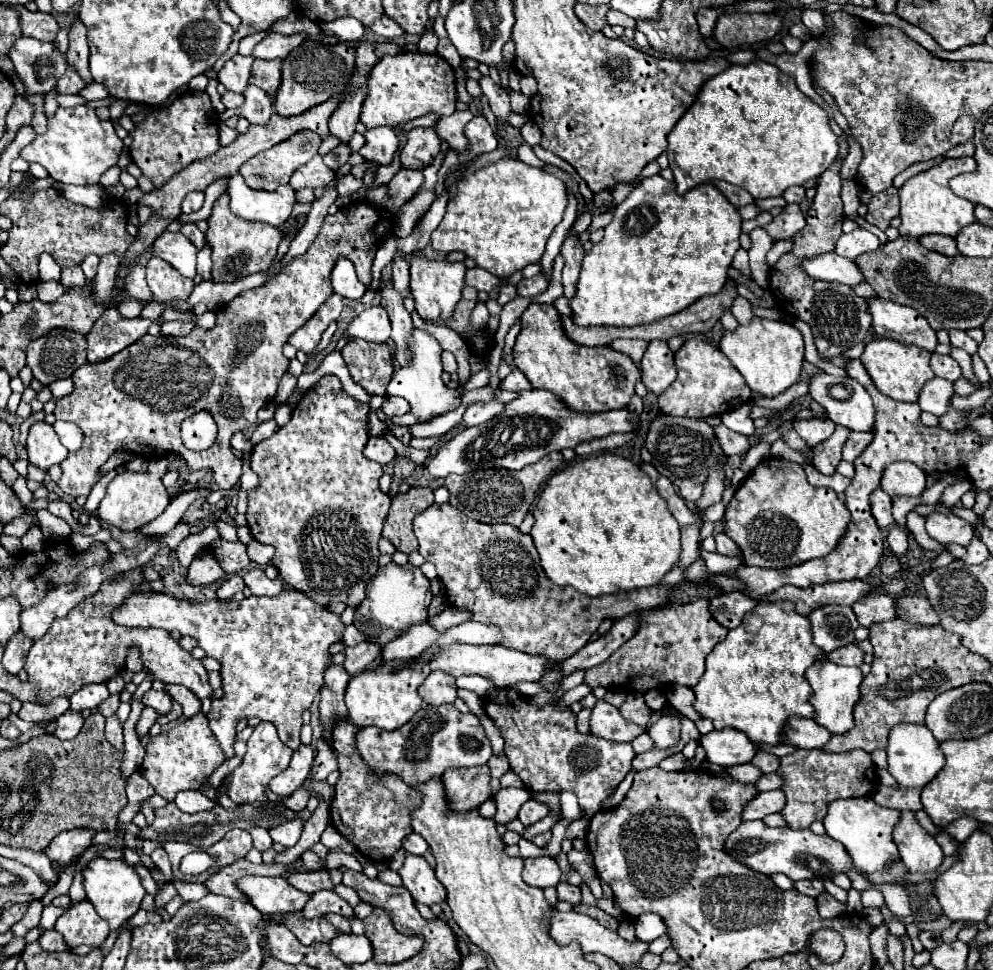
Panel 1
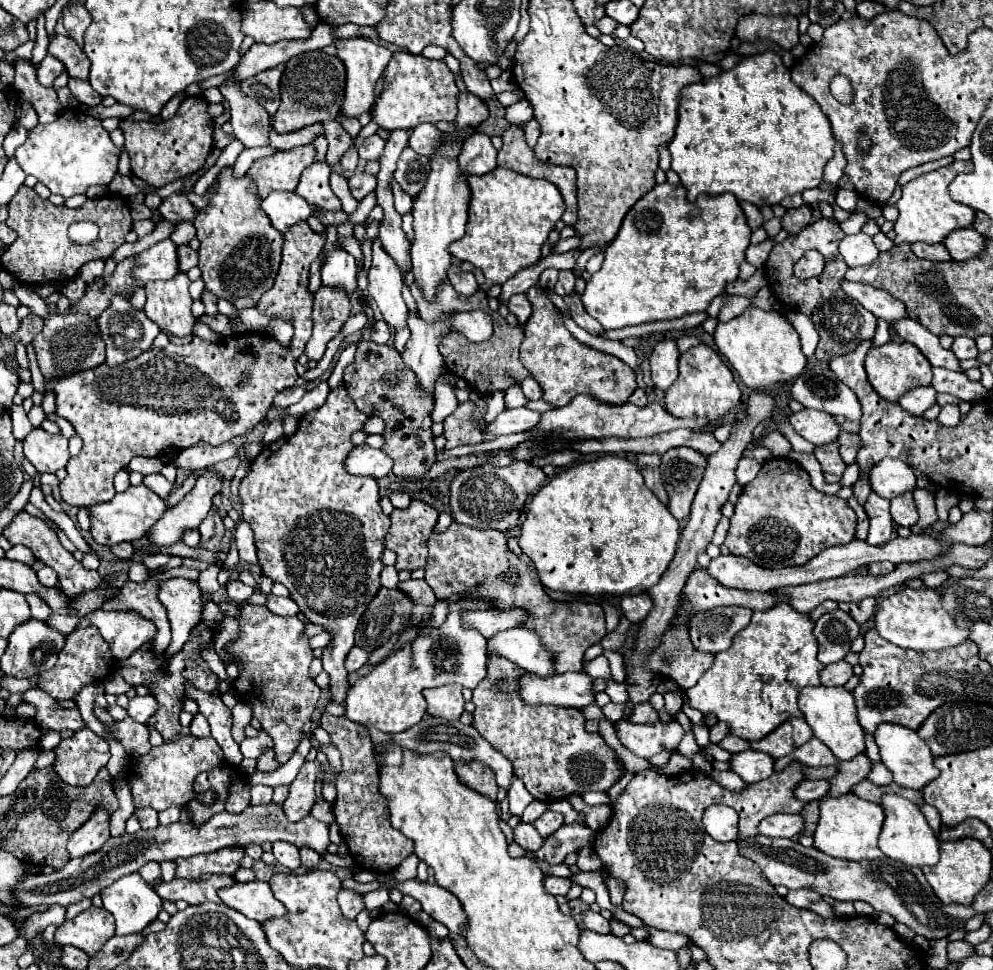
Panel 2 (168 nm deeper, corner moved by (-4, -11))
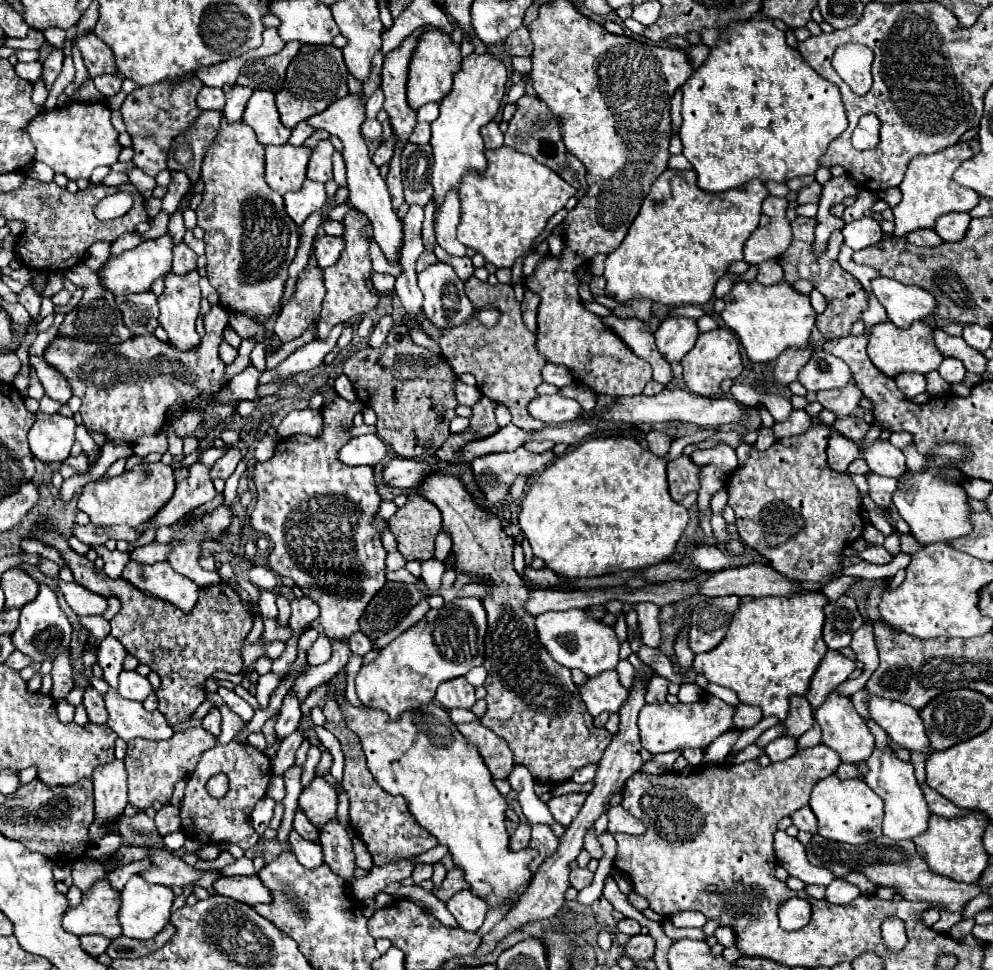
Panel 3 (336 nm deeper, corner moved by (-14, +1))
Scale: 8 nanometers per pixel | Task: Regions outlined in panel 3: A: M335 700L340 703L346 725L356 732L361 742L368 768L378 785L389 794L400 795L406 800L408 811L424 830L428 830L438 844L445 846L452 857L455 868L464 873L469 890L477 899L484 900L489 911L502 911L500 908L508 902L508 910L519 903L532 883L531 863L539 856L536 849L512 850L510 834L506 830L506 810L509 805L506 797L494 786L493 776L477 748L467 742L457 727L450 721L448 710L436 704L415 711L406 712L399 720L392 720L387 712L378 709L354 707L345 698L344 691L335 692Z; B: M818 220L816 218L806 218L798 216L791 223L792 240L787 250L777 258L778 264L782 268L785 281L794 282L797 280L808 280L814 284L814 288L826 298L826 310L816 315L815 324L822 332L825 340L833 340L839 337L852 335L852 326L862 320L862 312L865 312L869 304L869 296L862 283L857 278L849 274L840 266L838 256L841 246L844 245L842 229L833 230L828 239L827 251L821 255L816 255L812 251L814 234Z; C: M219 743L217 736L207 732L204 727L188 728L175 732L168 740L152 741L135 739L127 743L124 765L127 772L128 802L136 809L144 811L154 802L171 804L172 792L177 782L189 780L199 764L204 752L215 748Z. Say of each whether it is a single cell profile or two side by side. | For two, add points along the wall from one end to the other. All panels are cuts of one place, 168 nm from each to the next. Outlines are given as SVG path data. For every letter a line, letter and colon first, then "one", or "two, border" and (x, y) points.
A: one
B: one
C: one

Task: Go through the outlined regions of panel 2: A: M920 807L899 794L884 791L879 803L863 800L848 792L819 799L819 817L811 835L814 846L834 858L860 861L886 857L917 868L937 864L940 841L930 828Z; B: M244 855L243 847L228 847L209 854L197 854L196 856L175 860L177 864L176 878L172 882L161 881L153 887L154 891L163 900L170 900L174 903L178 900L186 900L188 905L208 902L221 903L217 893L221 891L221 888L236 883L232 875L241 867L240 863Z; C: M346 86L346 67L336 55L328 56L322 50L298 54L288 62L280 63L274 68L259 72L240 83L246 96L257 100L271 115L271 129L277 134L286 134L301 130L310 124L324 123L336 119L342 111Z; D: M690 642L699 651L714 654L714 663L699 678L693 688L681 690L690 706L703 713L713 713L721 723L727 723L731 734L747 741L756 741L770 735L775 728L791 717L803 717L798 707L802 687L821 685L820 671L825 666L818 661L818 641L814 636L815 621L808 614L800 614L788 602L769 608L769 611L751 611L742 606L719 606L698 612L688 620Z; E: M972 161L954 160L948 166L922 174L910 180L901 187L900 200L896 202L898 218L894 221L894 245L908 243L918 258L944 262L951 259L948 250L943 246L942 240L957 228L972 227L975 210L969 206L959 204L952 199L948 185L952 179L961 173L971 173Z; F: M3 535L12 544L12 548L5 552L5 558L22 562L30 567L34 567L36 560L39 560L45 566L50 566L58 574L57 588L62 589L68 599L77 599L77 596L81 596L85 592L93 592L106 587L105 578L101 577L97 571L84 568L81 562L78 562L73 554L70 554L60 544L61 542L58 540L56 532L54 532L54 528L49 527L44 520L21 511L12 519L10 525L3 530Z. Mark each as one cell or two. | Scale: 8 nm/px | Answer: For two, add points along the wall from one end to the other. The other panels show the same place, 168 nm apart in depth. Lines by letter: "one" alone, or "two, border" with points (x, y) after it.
A: two, border (879, 803), (884, 817), (876, 843), (877, 847), (884, 854)
B: two, border (231, 875), (229, 873), (202, 874), (194, 879), (176, 878)
C: two, border (285, 63), (279, 79), (279, 103), (271, 115)
D: two, border (753, 611), (749, 622), (733, 637), (730, 646), (718, 651), (715, 655)
E: two, border (940, 243), (917, 241), (911, 245)
F: two, border (12, 545), (21, 544), (25, 546), (36, 559)

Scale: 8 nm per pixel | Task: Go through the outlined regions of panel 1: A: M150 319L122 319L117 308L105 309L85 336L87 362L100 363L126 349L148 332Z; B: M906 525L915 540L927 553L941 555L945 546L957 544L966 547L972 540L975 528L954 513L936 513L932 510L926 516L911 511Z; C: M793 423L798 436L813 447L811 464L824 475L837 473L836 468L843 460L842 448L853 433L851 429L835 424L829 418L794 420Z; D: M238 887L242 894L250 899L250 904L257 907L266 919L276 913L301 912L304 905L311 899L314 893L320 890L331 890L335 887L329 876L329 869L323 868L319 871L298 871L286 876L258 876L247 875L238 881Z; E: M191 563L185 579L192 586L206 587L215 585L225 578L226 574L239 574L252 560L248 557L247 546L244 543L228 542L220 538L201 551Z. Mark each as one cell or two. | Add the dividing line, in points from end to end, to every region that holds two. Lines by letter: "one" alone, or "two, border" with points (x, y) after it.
A: one
B: two, border (926, 516), (924, 518), (925, 530), (932, 538), (944, 546)
C: two, border (835, 424), (833, 432), (828, 438), (813, 447)
D: two, border (286, 876), (286, 880), (295, 888), (312, 894)
E: two, border (210, 547), (217, 561), (227, 573)

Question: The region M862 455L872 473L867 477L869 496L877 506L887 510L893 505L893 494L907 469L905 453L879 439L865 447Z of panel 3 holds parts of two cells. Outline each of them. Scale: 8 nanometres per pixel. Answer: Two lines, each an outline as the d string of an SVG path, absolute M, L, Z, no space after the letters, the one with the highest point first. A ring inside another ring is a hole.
M879 439L865 447L862 455L871 473L902 480L907 465L905 453L900 448Z
M872 473L867 477L870 498L883 510L893 505L893 494L897 491L901 480Z

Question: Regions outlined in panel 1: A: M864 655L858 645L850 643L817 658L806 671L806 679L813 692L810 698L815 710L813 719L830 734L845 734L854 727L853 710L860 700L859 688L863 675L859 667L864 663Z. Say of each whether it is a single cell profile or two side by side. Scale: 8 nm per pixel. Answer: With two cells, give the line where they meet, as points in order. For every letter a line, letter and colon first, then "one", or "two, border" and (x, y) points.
A: two, border (825, 655), (837, 664), (853, 665), (858, 668)

